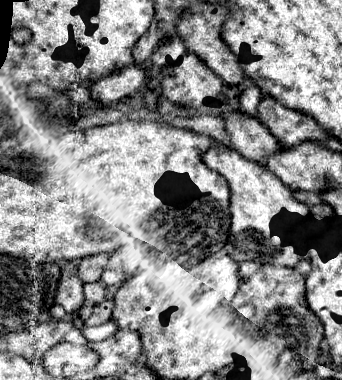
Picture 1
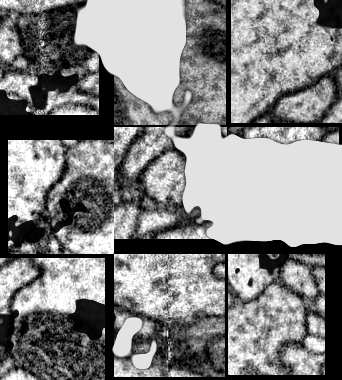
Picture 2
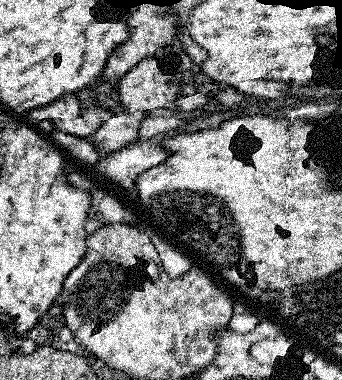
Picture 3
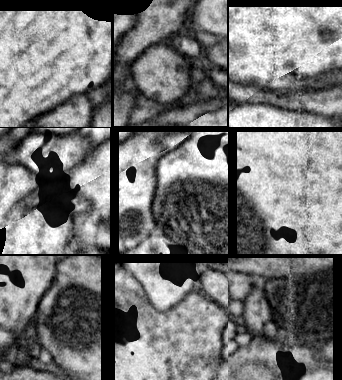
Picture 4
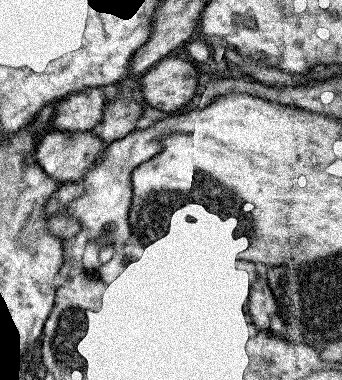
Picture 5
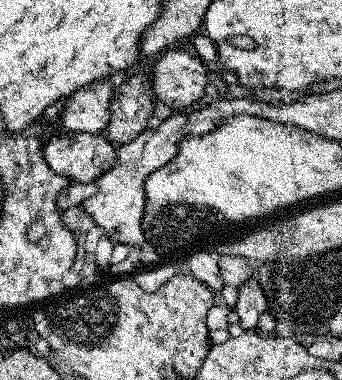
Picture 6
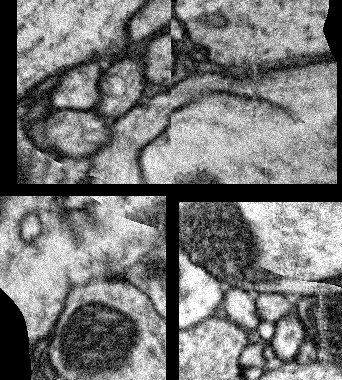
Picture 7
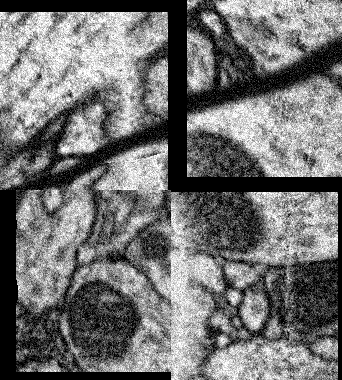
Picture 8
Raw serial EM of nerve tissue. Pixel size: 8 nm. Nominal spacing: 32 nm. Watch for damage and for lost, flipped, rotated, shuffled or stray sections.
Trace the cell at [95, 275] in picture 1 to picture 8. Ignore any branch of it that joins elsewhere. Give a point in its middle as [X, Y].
[241, 276]

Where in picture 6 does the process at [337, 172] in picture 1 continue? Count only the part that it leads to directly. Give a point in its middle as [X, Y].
[80, 157]

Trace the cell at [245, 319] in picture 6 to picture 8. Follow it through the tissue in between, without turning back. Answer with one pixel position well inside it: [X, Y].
[254, 313]

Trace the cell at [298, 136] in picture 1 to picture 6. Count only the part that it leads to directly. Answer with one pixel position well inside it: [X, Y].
[88, 111]

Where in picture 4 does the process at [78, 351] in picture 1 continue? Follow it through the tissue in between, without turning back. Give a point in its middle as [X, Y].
[260, 375]

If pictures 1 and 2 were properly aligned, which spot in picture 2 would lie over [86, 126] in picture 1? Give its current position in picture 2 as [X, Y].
[158, 361]

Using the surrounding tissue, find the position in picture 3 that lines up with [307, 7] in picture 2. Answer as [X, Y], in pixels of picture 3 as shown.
[51, 28]

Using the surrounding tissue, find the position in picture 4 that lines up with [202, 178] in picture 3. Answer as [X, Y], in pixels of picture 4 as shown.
[211, 167]

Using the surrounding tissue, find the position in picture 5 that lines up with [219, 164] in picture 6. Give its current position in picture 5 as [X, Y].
[210, 136]

